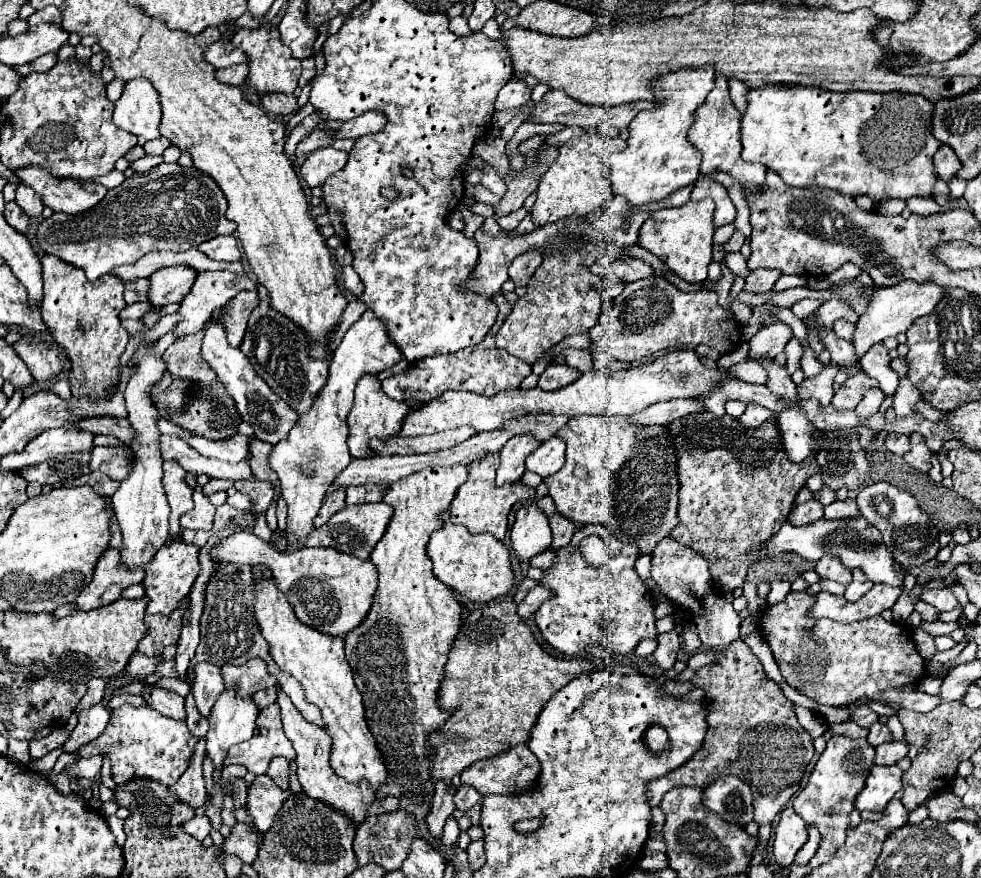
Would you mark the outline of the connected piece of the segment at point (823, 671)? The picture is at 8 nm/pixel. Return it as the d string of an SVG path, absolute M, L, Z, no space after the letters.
M792 591L782 603L770 605L758 619L758 627L790 687L820 705L846 707L864 695L876 701L882 689L914 685L922 677L922 657L902 625L884 621L880 615L848 625L832 619L812 621L808 611L814 603L814 595Z

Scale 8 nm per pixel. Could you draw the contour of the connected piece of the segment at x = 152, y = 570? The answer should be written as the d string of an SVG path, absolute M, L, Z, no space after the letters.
M176 539L174 543L166 543L154 557L152 561L146 565L146 579L144 579L144 587L146 587L146 595L150 597L148 615L170 615L172 611L176 611L180 607L180 601L190 593L198 573L200 573L200 563L198 563L198 551L200 547L196 545L188 545L180 539Z

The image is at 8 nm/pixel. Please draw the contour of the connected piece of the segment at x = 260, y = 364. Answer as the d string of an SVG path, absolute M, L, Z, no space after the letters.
M258 285L256 291L260 297L260 305L250 315L250 333L246 333L240 349L250 359L258 375L266 381L266 385L282 401L286 401L298 415L308 413L320 389L326 385L328 361L310 359L306 355L306 335L302 335L302 331L298 331L298 327L294 327L294 323L290 323L290 319L286 319L284 315L270 311L270 297L262 285Z

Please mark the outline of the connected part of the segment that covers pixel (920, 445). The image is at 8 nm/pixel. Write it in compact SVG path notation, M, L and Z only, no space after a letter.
M918 433L910 435L910 445L912 445L912 449L904 455L904 461L908 465L912 465L914 469L918 469L920 473L928 473L930 471L930 457L934 453L926 447L922 435L918 435Z

